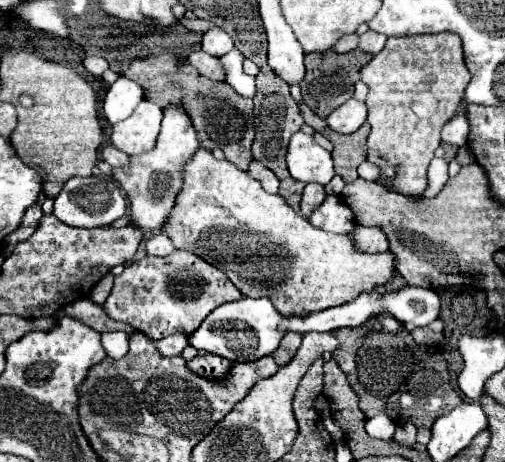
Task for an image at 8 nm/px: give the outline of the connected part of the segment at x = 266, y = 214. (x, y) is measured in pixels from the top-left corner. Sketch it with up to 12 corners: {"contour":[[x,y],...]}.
{"contour":[[198,148],[164,232],[284,316],[394,278]]}

